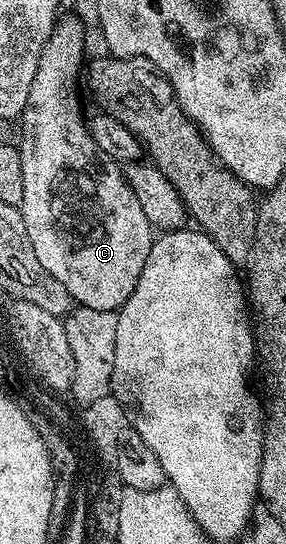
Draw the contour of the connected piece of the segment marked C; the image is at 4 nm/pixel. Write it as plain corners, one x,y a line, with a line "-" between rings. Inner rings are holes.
59,16
54,26
54,32
50,34
50,42
42,49
42,58
36,67
36,79
32,79
32,91
28,91
28,103
20,118
20,126
22,125
20,163
24,165
24,199
20,208
26,228
26,237
32,243
32,251
36,251
36,259
40,259
40,267
44,267
44,271
48,275
52,275
52,279
64,283
68,295
78,305
92,307
96,311
117,311
128,299
128,295
132,295
132,291
140,279
140,271
144,271
144,263
154,246
156,233
148,223
148,215
144,215
144,210
141,209
140,201
136,199
132,187
126,181
123,166
105,151
98,149
97,143
93,141
87,126
84,124
84,119
82,123
82,105
78,102
78,85
80,89
80,74
84,69
82,48
85,45
81,23
74,17

